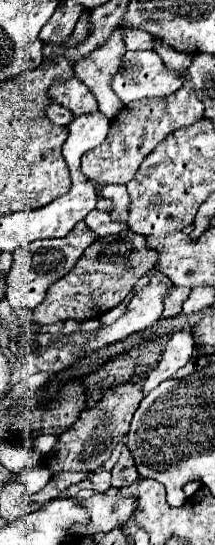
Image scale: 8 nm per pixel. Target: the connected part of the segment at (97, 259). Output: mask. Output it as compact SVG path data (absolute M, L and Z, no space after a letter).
M130 229L96 239L84 251L76 267L48 289L42 305L34 309L34 321L56 323L56 321L66 321L66 319L76 319L76 321L98 319L98 315L104 315L108 309L124 301L124 297L134 287L134 283L146 271L156 267L158 257L160 253L146 245L146 237L134 235Z

